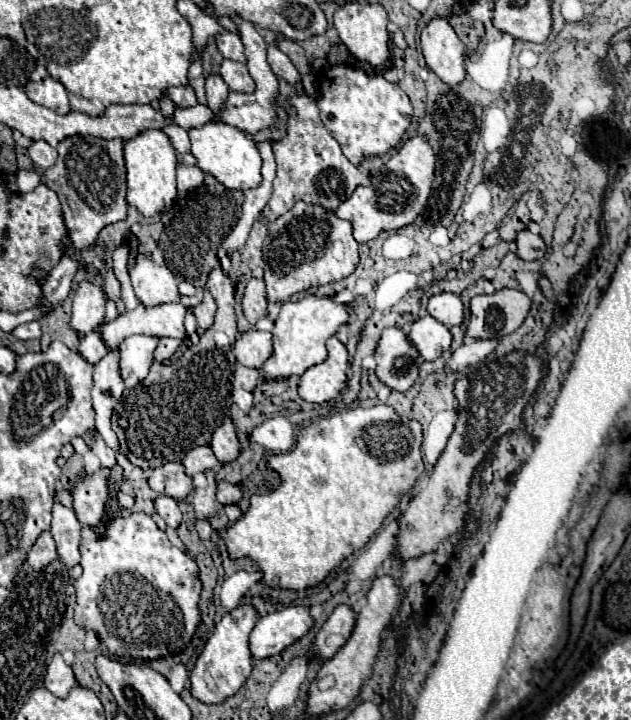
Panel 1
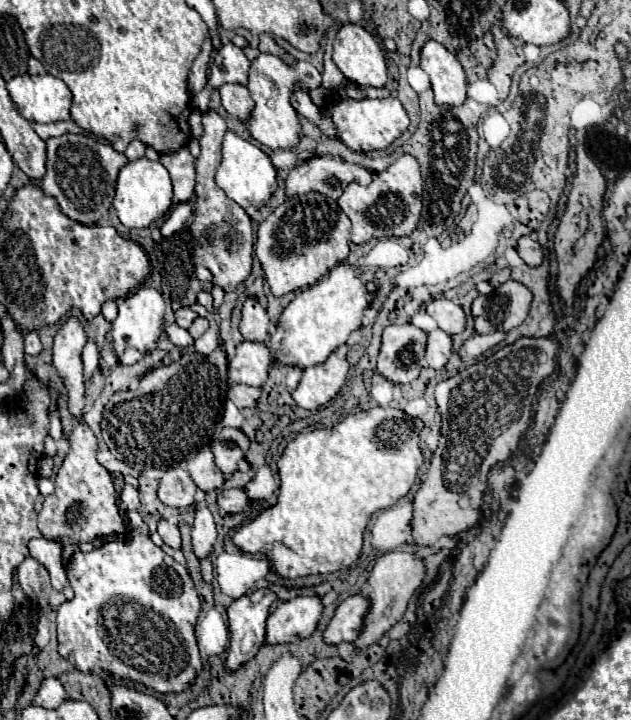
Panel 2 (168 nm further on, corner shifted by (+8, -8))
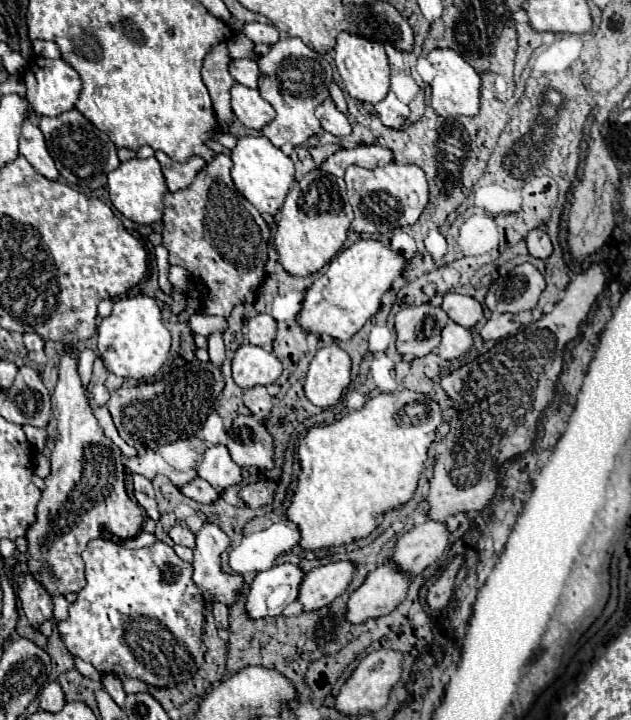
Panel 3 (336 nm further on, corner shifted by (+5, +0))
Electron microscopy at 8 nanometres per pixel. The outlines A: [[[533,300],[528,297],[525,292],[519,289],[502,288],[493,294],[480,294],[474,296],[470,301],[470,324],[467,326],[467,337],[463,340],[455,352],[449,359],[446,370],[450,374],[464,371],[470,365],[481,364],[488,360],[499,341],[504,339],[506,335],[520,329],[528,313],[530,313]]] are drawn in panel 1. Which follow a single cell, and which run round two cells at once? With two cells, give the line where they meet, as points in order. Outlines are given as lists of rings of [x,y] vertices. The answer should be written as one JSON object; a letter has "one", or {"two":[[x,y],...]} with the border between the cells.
{"A":{"two":[[467,337],[487,339],[494,336],[498,341]]}}

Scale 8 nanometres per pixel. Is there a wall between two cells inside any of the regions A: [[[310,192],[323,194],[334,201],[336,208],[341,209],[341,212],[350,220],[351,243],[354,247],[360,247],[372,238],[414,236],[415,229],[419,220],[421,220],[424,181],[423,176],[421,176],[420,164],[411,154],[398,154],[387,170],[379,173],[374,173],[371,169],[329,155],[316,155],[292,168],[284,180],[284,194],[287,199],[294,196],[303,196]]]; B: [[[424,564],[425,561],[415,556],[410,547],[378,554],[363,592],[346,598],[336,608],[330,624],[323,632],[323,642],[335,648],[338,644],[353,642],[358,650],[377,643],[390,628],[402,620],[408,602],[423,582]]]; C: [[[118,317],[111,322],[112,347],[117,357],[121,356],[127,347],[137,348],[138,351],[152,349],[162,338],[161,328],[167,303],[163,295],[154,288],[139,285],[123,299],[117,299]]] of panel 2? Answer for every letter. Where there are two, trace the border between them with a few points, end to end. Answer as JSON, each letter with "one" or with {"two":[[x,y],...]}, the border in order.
{"A":{"two":[[374,173],[366,185],[352,181],[343,190],[335,203]]},"B":{"two":[[363,591],[368,601],[368,607],[363,616],[359,634],[354,642]]},"C":"one"}

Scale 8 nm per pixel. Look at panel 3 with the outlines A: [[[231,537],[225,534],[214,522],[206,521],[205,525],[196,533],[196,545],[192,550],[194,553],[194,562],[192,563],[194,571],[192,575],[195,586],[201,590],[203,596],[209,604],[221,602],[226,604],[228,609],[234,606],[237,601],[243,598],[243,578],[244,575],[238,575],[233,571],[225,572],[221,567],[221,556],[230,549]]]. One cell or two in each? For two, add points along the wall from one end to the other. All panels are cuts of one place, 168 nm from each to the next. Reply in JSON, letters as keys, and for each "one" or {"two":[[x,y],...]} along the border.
{"A":"one"}

